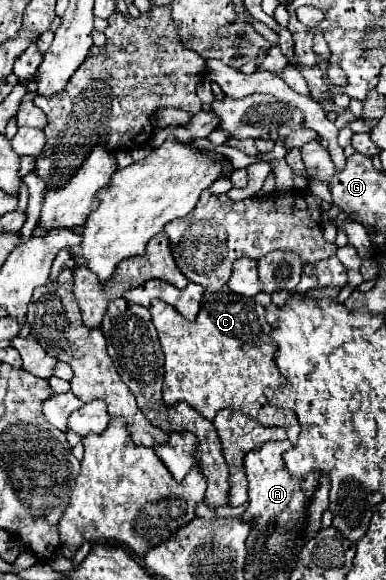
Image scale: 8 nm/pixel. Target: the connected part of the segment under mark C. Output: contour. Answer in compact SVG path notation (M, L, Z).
M222 287L220 291L204 291L194 321L184 319L174 307L160 299L152 299L150 313L166 357L162 385L164 403L186 401L210 421L220 409L242 411L264 427L284 427L288 439L296 443L300 433L296 413L270 407L264 395L266 387L282 385L284 377L274 363L276 341L272 339L272 327L266 321L262 305Z

